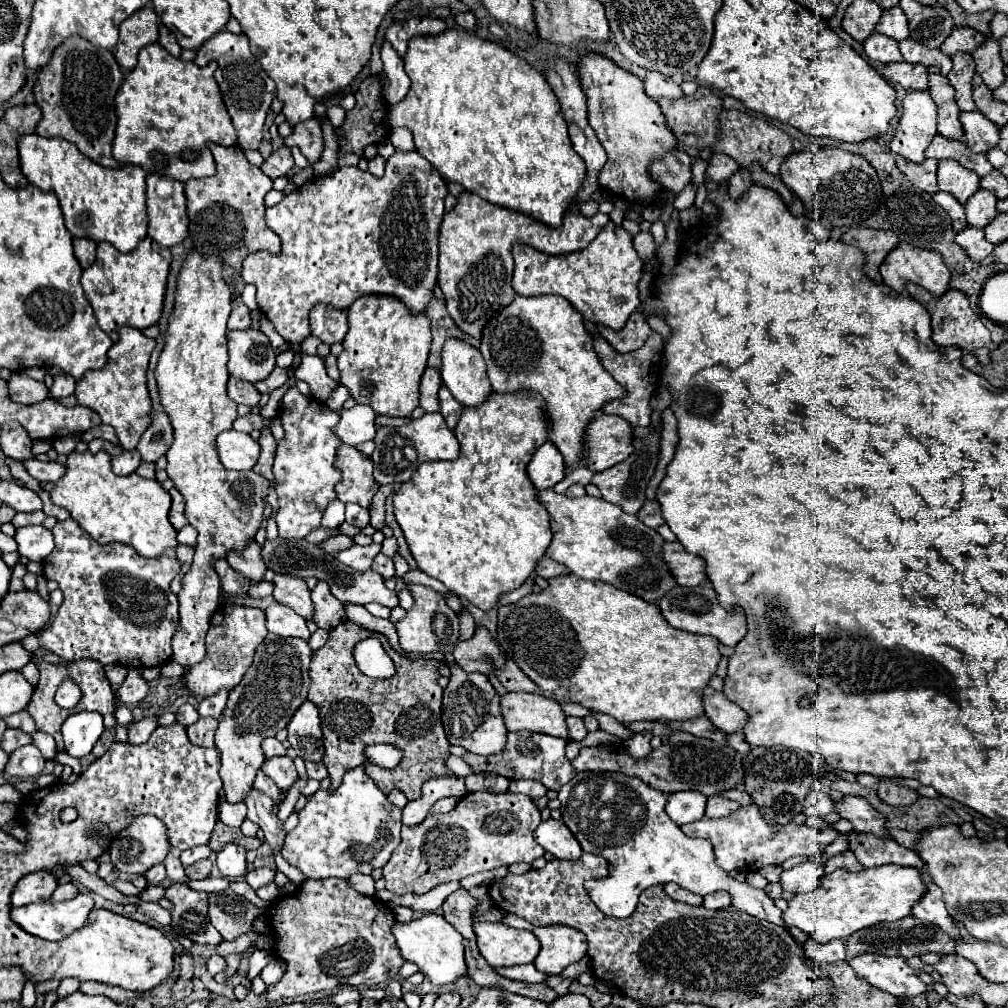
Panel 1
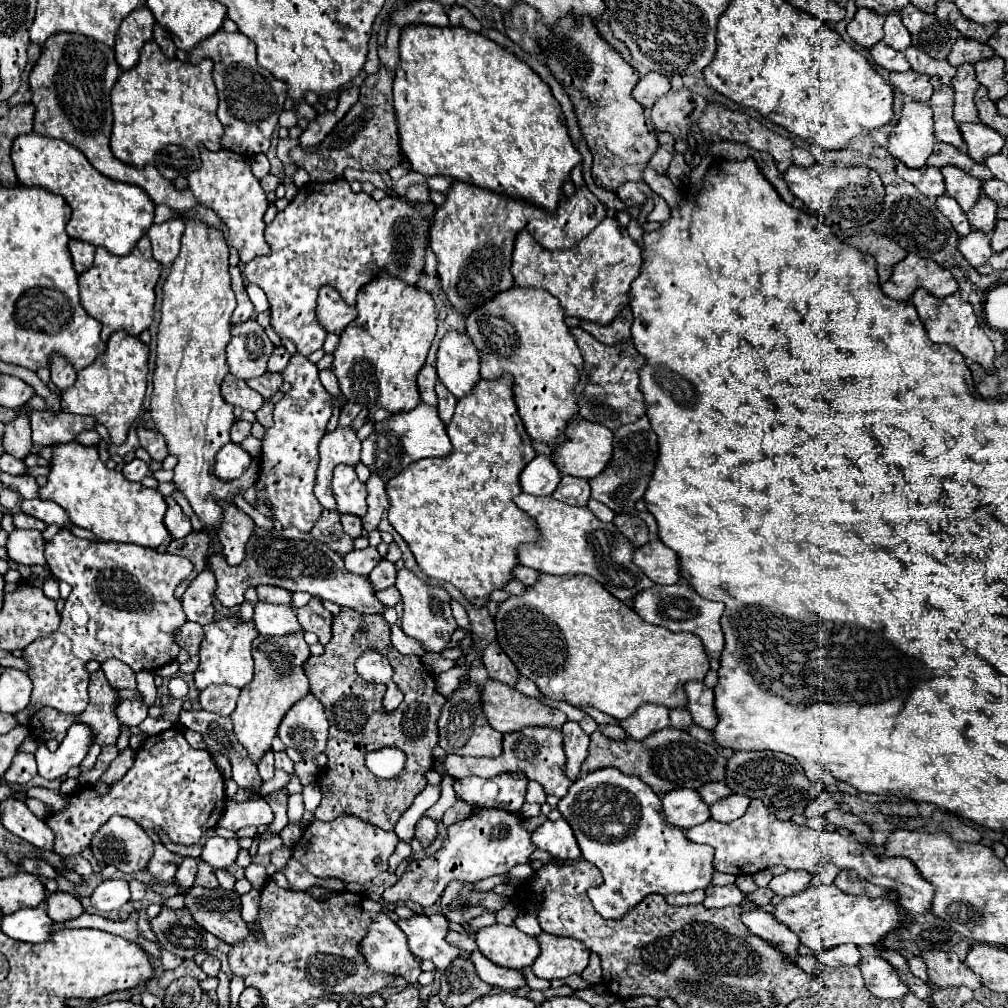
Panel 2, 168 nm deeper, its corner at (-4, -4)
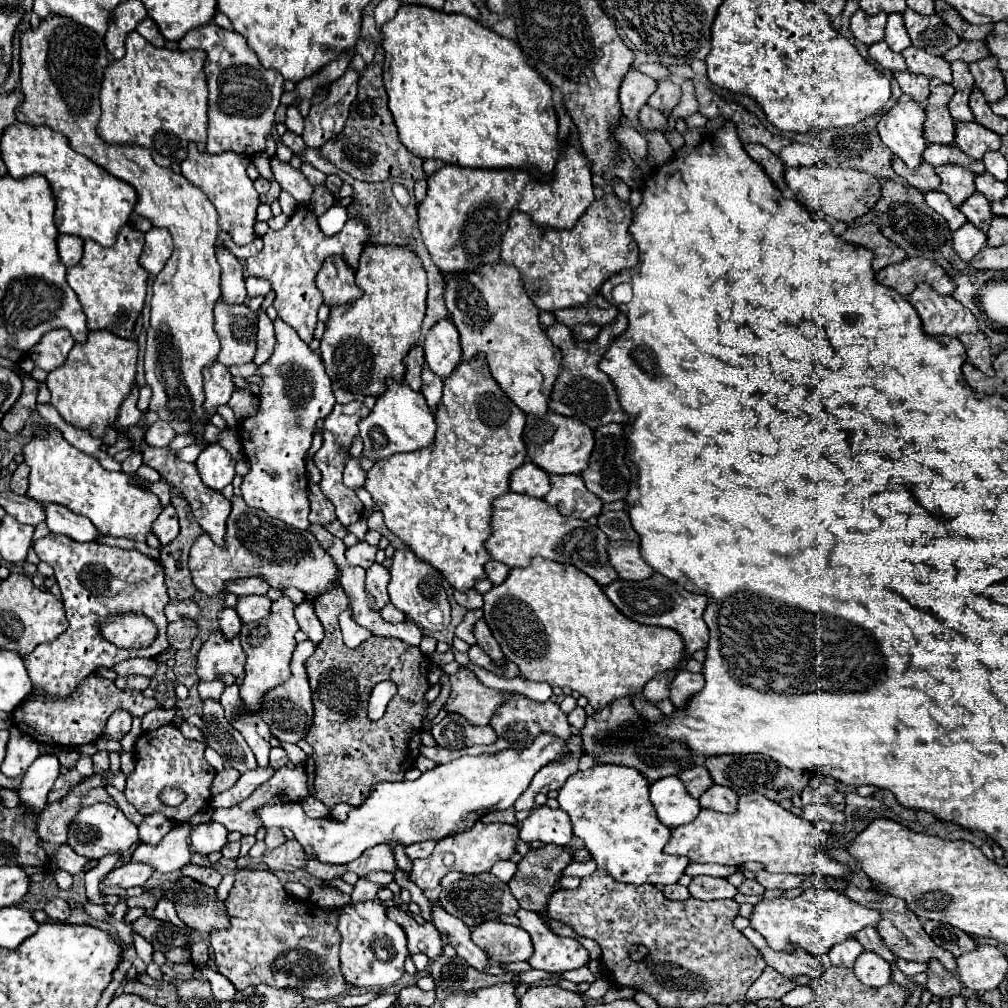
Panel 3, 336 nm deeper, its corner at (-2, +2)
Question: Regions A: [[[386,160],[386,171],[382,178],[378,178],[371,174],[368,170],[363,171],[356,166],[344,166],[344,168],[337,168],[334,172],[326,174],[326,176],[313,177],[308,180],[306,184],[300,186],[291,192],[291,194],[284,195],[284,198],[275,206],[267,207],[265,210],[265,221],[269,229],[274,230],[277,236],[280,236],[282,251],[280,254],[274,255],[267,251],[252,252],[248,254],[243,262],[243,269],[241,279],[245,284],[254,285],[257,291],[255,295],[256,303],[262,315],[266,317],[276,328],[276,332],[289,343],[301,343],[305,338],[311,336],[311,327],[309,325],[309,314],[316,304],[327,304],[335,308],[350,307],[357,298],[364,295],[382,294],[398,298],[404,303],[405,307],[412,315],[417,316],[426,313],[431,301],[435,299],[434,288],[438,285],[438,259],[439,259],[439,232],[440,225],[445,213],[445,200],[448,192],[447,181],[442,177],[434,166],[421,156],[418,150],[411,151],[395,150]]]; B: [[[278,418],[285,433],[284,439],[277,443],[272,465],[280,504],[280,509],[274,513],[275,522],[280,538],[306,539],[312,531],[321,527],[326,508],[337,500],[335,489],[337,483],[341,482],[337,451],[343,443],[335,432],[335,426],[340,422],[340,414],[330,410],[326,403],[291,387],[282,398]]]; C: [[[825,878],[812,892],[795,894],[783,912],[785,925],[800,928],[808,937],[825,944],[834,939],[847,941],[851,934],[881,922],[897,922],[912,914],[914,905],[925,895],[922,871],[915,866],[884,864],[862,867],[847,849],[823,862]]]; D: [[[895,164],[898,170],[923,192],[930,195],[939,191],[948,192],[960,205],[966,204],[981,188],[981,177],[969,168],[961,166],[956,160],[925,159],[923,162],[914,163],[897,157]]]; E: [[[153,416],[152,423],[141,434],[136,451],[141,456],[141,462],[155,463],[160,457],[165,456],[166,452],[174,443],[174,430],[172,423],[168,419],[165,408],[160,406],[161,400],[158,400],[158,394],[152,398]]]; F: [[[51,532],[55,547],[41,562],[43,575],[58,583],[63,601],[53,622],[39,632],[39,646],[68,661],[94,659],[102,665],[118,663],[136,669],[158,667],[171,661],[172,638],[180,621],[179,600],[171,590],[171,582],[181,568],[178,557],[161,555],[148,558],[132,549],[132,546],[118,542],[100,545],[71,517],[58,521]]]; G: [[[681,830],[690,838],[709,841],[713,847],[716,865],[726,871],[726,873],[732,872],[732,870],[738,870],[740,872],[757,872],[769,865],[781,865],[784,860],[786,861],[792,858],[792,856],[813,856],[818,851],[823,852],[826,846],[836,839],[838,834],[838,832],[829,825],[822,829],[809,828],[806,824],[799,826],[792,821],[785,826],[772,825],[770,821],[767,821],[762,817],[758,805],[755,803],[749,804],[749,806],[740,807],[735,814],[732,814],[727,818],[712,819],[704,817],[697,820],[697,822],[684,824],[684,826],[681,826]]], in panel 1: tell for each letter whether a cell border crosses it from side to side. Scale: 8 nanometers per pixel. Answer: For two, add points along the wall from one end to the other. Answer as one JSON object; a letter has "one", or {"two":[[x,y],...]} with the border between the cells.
{"A":"one","B":"one","C":{"two":[[863,868],[855,872],[845,868],[838,868],[825,873]]},"D":{"two":[[938,161],[936,165],[936,182],[939,190]]},"E":"one","F":"one","G":"one"}

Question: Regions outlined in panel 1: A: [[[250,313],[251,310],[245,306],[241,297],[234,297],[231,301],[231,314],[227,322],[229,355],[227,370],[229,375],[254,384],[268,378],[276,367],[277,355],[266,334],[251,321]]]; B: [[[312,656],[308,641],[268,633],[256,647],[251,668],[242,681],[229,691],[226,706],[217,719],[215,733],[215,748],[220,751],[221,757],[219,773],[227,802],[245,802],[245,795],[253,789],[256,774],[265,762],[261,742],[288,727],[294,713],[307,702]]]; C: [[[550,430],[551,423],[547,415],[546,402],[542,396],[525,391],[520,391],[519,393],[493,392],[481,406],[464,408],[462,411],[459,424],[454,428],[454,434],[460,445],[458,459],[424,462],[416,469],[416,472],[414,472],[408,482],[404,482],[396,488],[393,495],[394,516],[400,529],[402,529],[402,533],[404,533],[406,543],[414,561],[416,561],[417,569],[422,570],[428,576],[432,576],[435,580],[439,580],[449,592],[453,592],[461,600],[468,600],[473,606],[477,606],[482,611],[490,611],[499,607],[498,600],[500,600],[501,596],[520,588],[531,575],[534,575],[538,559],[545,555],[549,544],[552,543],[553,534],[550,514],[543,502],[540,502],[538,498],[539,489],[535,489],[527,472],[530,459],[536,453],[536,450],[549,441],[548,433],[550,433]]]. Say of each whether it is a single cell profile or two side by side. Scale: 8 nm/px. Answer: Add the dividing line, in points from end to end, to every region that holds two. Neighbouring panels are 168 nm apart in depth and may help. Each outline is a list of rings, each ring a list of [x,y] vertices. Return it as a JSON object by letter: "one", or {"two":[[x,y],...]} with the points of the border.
{"A":{"two":[[254,325],[246,329],[227,331]]},"B":"one","C":"one"}

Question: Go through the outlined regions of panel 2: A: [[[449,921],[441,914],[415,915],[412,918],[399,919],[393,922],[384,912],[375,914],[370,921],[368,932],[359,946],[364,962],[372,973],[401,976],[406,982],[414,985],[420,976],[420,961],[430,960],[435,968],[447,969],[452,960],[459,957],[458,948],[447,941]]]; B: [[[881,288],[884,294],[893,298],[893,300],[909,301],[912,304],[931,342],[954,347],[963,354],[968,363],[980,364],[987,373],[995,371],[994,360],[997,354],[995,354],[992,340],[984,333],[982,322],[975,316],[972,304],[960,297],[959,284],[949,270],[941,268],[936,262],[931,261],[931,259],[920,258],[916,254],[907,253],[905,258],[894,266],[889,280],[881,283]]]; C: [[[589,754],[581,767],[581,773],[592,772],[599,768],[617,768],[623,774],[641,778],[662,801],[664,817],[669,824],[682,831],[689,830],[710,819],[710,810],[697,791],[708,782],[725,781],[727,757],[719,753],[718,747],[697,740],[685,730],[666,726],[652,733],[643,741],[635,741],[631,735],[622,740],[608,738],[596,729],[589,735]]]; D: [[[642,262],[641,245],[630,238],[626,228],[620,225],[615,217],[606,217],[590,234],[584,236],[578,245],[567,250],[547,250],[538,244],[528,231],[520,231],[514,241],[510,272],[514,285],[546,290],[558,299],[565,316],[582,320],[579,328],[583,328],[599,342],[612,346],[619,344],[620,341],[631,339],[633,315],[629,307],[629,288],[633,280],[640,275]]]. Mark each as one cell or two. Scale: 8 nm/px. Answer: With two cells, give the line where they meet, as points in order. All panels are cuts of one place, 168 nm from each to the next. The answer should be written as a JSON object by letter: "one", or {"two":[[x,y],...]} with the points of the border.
{"A":{"two":[[396,922],[395,924],[406,938],[408,948],[419,961]]},"B":{"two":[[958,293],[937,297],[924,287],[918,287],[909,296],[909,300]]},"C":{"two":[[696,791],[691,788],[676,788],[660,796]]},"D":{"two":[[628,306],[626,305],[609,322],[604,324],[587,319],[582,320]]}}

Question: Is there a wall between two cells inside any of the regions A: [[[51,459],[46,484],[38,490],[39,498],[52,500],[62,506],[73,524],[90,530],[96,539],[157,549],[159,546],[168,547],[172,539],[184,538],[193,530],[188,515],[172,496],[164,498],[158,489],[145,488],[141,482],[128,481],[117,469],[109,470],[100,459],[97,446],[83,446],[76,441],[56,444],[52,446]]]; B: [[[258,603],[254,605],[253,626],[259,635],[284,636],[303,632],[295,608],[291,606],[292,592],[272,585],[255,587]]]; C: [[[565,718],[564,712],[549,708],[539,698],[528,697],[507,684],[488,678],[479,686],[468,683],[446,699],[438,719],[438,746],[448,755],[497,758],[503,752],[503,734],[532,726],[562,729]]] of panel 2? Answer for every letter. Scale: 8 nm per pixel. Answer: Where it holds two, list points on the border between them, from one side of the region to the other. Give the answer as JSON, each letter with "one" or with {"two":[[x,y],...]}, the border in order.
{"A":{"two":[[165,498],[166,511],[162,521],[173,538]]},"B":{"two":[[258,601],[274,603],[290,605]]},"C":{"two":[[478,686],[479,700],[485,720],[502,735]]}}

